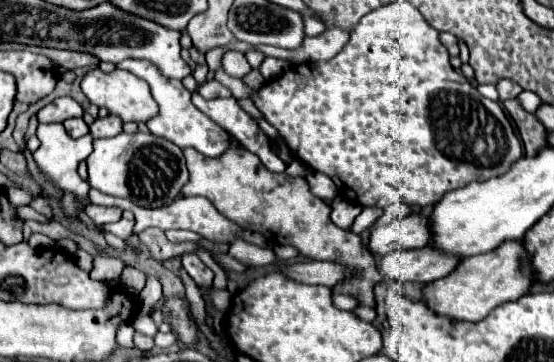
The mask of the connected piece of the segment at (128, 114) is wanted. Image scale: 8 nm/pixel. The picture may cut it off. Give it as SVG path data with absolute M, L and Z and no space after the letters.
M100 68L90 70L84 78L82 78L82 92L86 94L86 98L96 104L98 108L106 108L110 114L120 116L124 122L148 122L150 116L158 114L158 104L154 102L148 84L134 76L132 72L126 70L112 70L112 72L102 72Z

